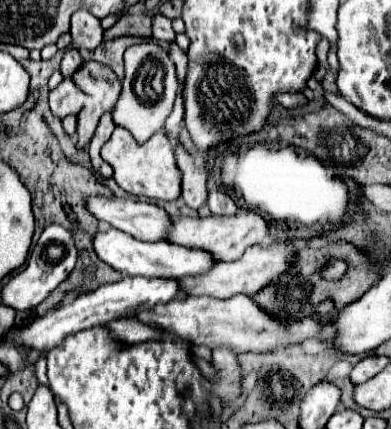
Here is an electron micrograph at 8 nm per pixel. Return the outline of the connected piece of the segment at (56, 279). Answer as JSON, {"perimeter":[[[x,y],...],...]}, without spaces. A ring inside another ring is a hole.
{"perimeter":[[[60,224],[46,226],[30,254],[28,266],[22,272],[18,272],[14,278],[10,278],[10,282],[4,286],[4,290],[2,290],[4,306],[10,306],[14,310],[36,308],[40,302],[44,302],[50,296],[52,290],[56,290],[68,278],[68,274],[76,266],[76,258],[78,258],[78,248],[74,244],[72,232]]]}

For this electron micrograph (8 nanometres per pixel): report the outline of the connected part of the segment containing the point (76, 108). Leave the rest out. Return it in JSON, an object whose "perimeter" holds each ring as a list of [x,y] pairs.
{"perimeter":[[[64,80],[60,86],[50,90],[50,110],[60,120],[66,116],[78,116],[84,106],[84,94],[72,80]]]}

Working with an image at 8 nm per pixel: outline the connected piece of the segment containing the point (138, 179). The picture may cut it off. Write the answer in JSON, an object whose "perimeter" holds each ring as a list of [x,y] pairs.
{"perimeter":[[[116,128],[112,138],[102,148],[102,158],[114,168],[114,180],[120,188],[134,196],[146,196],[152,200],[176,200],[180,196],[182,174],[176,166],[174,150],[164,132],[156,132],[146,144],[136,144],[128,130]]]}

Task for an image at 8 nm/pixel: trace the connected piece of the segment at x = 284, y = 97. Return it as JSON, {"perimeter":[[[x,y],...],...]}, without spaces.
{"perimeter":[[[284,92],[284,94],[276,94],[274,100],[284,106],[284,108],[296,108],[296,106],[302,106],[306,104],[306,98],[302,92]]]}

